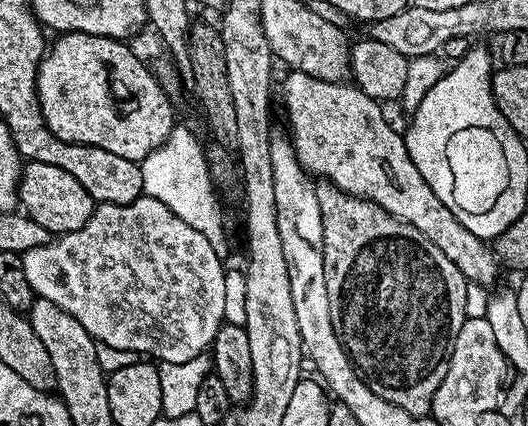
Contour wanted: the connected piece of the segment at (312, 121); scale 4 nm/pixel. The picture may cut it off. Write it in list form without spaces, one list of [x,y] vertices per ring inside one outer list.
[[[293,71],[285,75],[287,77],[282,85],[282,101],[286,104],[286,121],[290,124],[288,136],[294,142],[294,151],[306,172],[317,175],[321,180],[331,181],[340,191],[354,197],[363,197],[366,201],[384,207],[384,211],[416,227],[420,235],[432,239],[432,243],[436,243],[436,247],[440,247],[440,251],[444,251],[444,255],[448,255],[448,259],[456,263],[469,284],[490,287],[498,277],[498,269],[500,270],[500,262],[495,257],[493,248],[472,235],[472,231],[468,231],[468,227],[464,227],[456,219],[456,215],[452,215],[452,211],[448,211],[448,207],[444,207],[444,203],[436,199],[436,191],[432,191],[432,187],[424,183],[424,175],[416,171],[416,163],[412,163],[408,155],[405,136],[399,130],[397,133],[386,122],[386,117],[382,114],[383,106],[364,95],[364,91],[353,83],[325,81]]]

